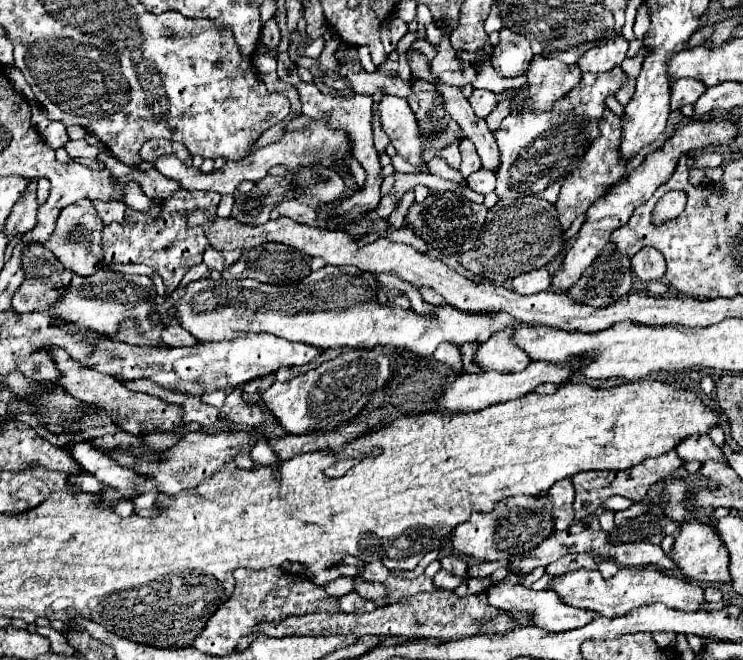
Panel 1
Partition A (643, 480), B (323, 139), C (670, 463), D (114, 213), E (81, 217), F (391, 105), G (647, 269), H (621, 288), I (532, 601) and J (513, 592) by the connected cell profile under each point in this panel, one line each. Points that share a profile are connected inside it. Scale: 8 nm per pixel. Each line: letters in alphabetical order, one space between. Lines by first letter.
A C
B
D
E
F
G
H
I J

